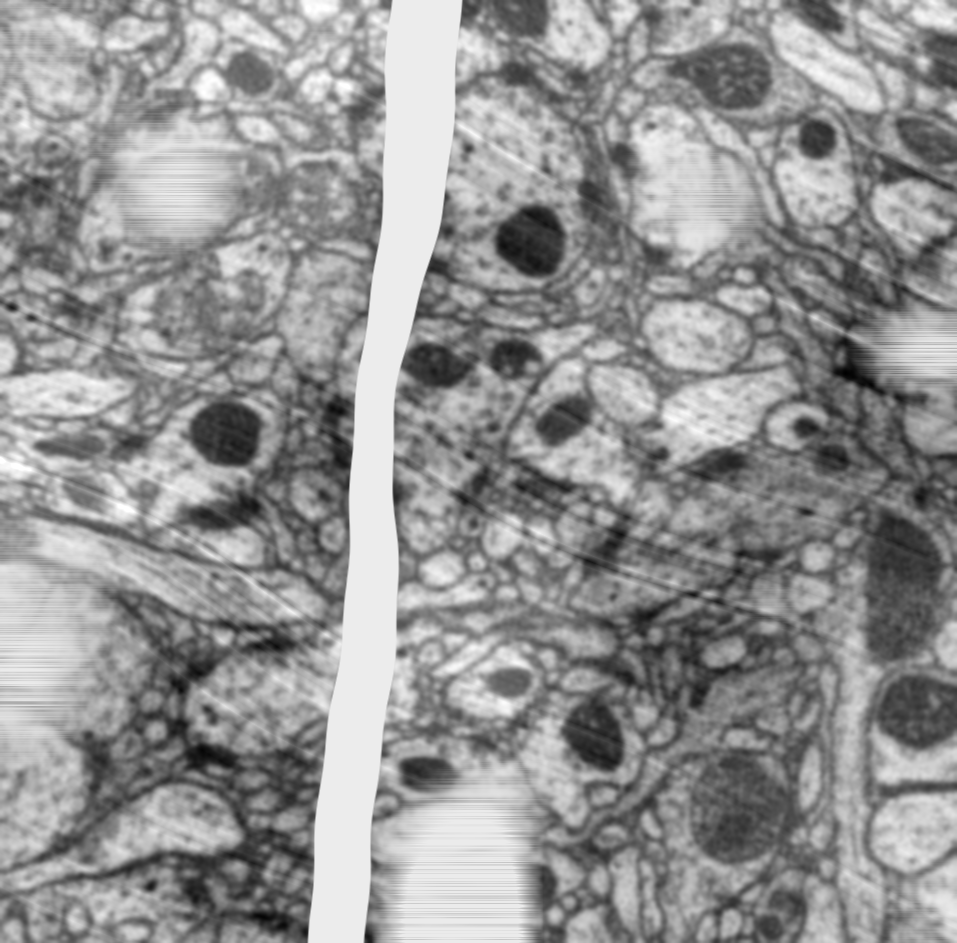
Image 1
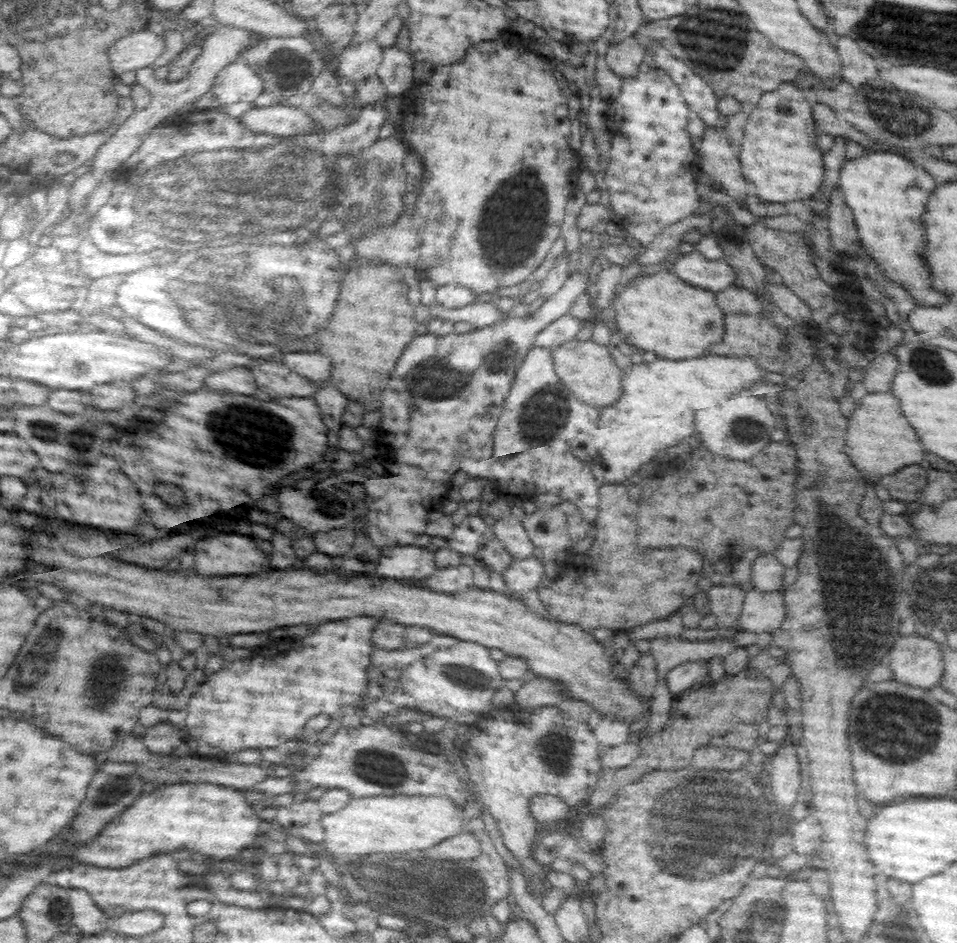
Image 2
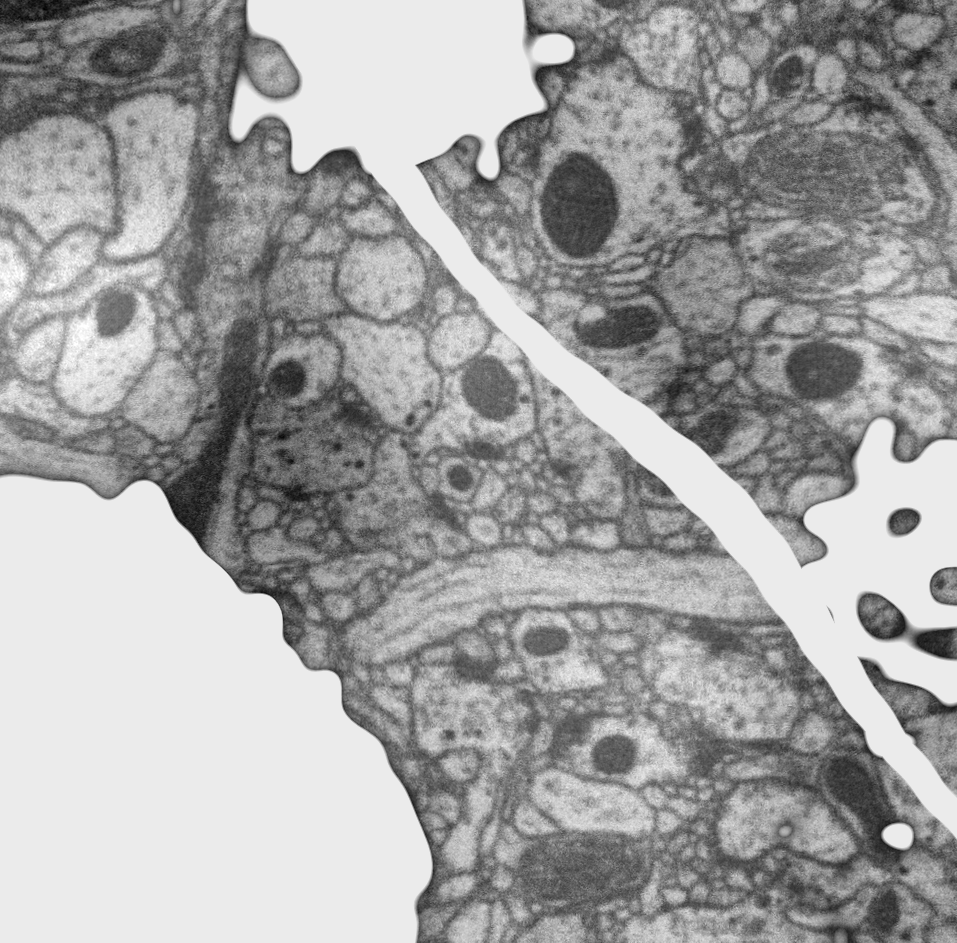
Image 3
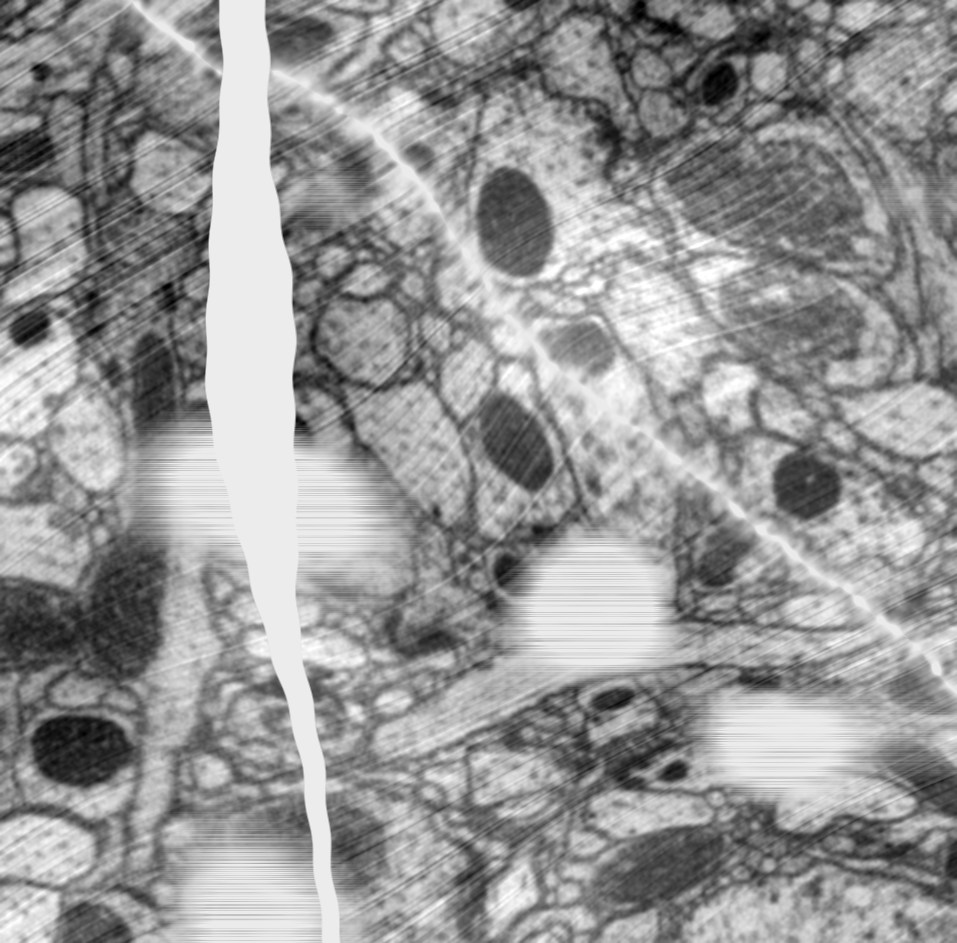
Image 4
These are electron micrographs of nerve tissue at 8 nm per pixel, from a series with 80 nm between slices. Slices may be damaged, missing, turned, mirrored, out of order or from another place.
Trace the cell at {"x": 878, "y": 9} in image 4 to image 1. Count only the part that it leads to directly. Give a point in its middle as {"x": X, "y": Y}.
{"x": 128, "y": 33}

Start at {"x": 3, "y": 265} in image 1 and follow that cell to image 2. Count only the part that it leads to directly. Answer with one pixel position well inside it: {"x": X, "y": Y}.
{"x": 13, "y": 222}

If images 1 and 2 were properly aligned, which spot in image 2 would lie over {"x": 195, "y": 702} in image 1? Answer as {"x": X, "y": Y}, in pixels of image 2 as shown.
{"x": 194, "y": 709}

